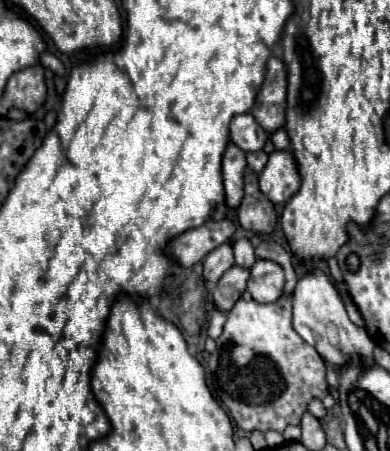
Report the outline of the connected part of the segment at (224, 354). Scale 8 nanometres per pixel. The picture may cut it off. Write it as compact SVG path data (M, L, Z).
M284 294L272 304L260 304L256 300L240 298L236 306L228 312L224 332L216 338L216 350L208 360L208 368L212 372L214 390L220 402L236 420L238 428L248 432L252 430L284 432L286 426L300 424L302 414L308 412L310 400L324 398L330 394L324 360L292 328L292 294Z

